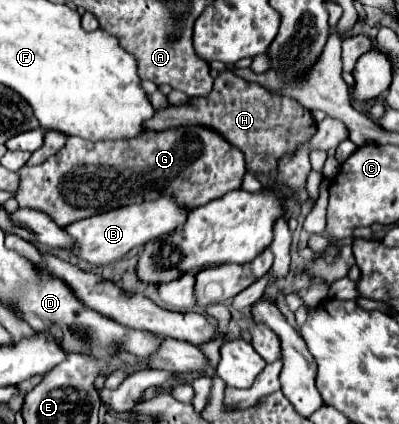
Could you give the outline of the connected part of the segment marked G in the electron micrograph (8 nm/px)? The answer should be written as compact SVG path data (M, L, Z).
M176 128L176 132L148 132L148 136L140 136L140 140L116 140L116 144L112 142L96 142L96 144L90 144L86 140L80 140L80 138L68 138L64 148L60 152L56 152L54 156L50 156L48 160L44 160L40 166L24 166L20 170L20 188L16 190L16 200L20 206L26 206L26 208L36 208L44 214L48 214L60 228L76 222L76 220L82 220L82 218L88 218L88 216L94 216L94 214L100 214L100 212L108 212L108 210L116 210L116 208L122 208L122 206L128 206L128 204L142 204L146 200L158 200L160 196L168 194L174 198L176 204L180 204L182 208L196 208L196 206L202 206L202 204L208 204L210 200L216 200L220 196L224 196L226 192L230 190L238 190L242 188L242 178L246 174L246 166L244 166L244 156L240 150L232 148L224 138L216 136L216 132L208 132L208 128Z

